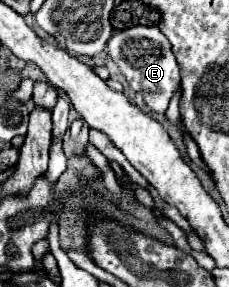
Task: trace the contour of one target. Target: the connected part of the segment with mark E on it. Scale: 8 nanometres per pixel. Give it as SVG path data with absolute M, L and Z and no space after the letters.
M130 27L116 29L106 45L108 55L114 59L126 81L138 91L152 111L164 113L174 89L180 85L180 69L172 55L170 41L160 33L158 27Z

